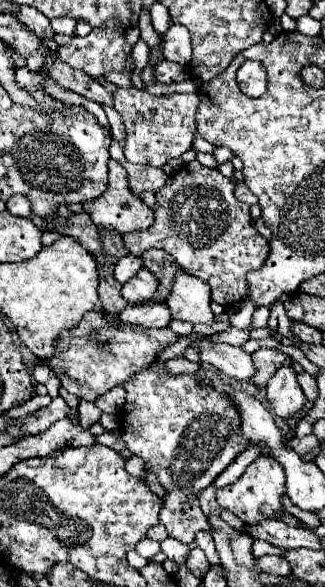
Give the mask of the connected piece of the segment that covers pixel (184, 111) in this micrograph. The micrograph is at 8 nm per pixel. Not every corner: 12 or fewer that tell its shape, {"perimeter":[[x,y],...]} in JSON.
{"perimeter":[[119,89],[125,157],[163,167],[191,149],[199,95]]}

